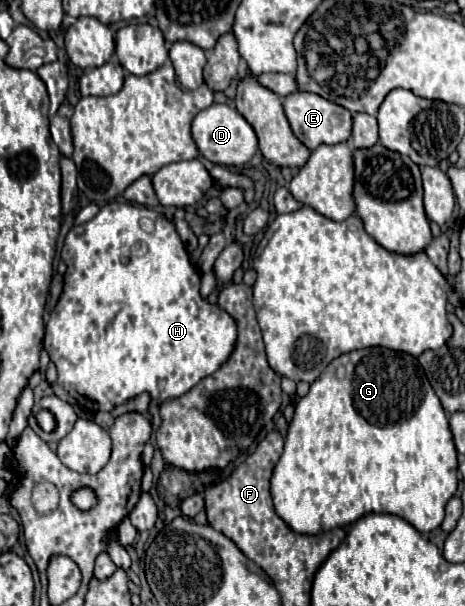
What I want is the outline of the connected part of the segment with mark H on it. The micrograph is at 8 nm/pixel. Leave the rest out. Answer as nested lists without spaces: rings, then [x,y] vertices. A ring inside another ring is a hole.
[[[106,204],[100,208],[100,212],[88,220],[86,224],[74,226],[64,240],[62,248],[62,260],[66,264],[66,274],[64,274],[64,292],[56,304],[56,308],[50,314],[50,320],[46,324],[46,338],[44,338],[44,348],[50,354],[50,360],[56,364],[58,370],[58,384],[86,410],[86,412],[96,412],[96,410],[106,410],[110,412],[114,406],[130,400],[132,396],[138,396],[142,392],[150,392],[152,402],[162,404],[168,398],[178,398],[184,392],[188,392],[192,386],[196,386],[202,378],[210,376],[212,372],[218,370],[220,364],[228,360],[228,356],[234,350],[236,342],[236,322],[230,314],[220,310],[216,304],[208,304],[200,296],[200,272],[194,264],[190,264],[188,252],[184,248],[184,242],[180,240],[176,226],[172,220],[168,220],[164,214],[158,214],[154,210],[148,210],[144,206],[136,204]],[[140,218],[150,218],[154,222],[152,232],[144,232],[140,228]]]

